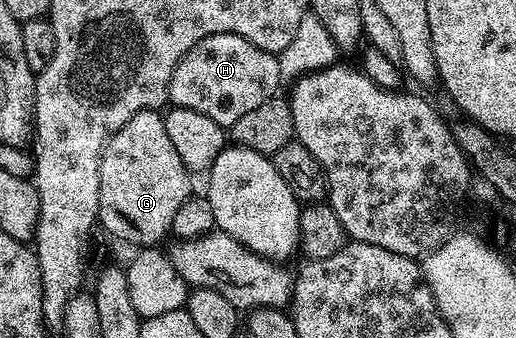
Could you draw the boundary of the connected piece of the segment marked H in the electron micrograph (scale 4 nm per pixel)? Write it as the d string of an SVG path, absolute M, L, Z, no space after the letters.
M217 34L197 42L180 64L176 64L169 101L180 108L192 108L192 112L200 112L208 116L208 120L216 120L216 124L229 128L240 116L275 97L279 93L278 85L283 82L277 54L256 48L256 44L244 40L244 36Z

